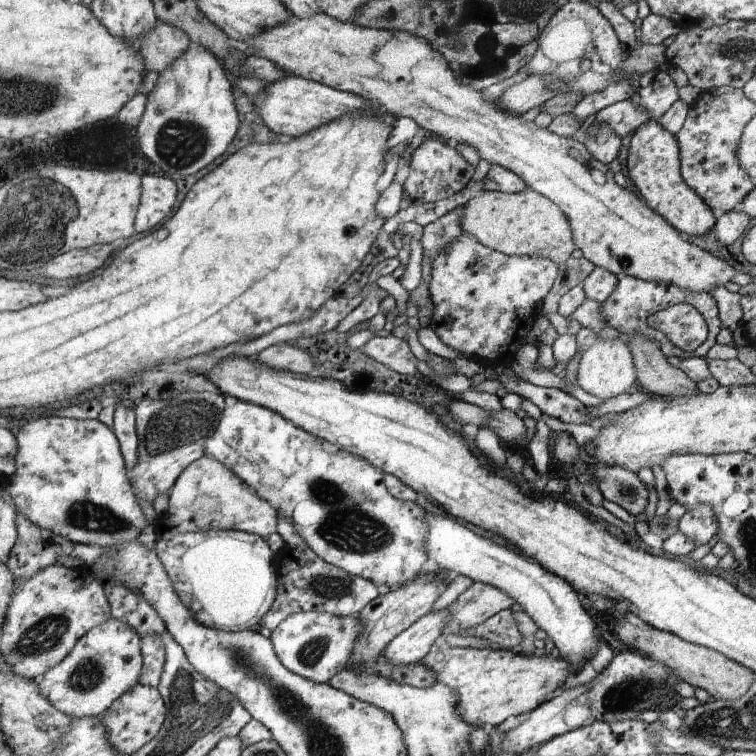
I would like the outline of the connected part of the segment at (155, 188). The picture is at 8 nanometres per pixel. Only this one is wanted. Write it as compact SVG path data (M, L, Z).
M167 174L142 176L142 203L136 216L135 230L139 234L153 230L173 212L177 202L177 184Z

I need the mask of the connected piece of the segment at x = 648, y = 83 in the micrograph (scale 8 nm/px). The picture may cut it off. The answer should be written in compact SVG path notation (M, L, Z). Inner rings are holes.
M655 69L644 73L639 84L638 102L651 112L651 119L659 121L679 100L679 90L668 72Z

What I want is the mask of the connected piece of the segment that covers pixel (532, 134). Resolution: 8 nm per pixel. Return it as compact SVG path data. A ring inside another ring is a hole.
M325 13L306 19L291 14L285 24L265 30L247 43L228 36L227 44L233 50L271 60L288 75L301 76L366 97L374 106L396 118L414 118L420 128L432 132L434 138L441 138L452 145L459 143L472 146L480 158L490 165L511 169L522 177L527 186L561 206L569 218L577 248L596 267L606 268L618 277L631 275L646 281L667 282L698 293L710 293L714 288L723 287L733 276L733 267L727 266L699 246L683 240L679 230L671 226L659 212L655 212L644 199L618 186L607 164L595 160L585 143L559 136L549 128L541 128L535 124L535 119L523 121L523 114L511 112L511 108L503 108L500 99L487 98L483 93L485 88L467 84L466 78L455 72L443 52L439 52L430 40L415 31L365 27L355 22L343 22Z

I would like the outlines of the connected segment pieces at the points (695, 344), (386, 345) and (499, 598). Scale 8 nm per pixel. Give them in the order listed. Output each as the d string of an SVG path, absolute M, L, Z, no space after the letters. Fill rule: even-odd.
M689 303L667 307L651 315L647 322L687 354L695 352L709 334L709 325L703 313Z
M397 336L367 337L361 350L385 366L405 375L417 375L417 358L406 339Z
M473 583L449 606L449 624L443 634L461 634L487 622L502 610L509 609L516 600L497 586Z

